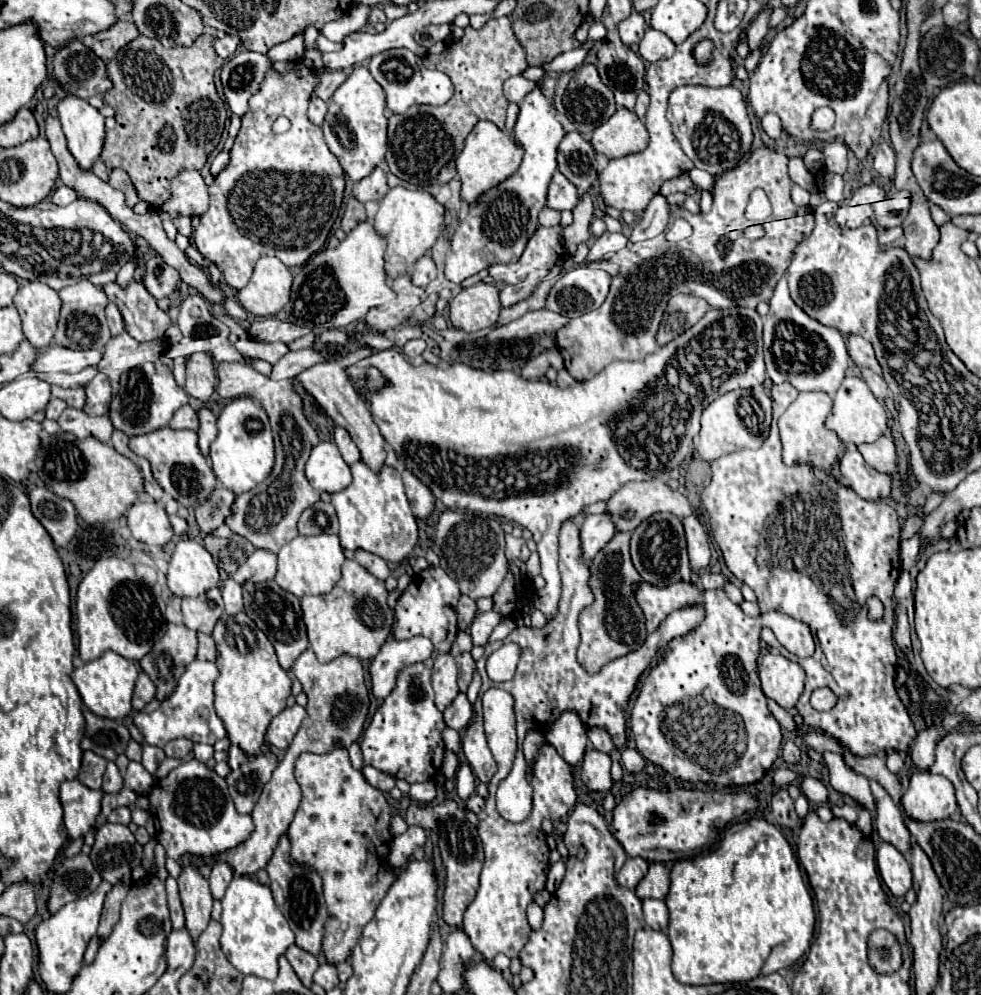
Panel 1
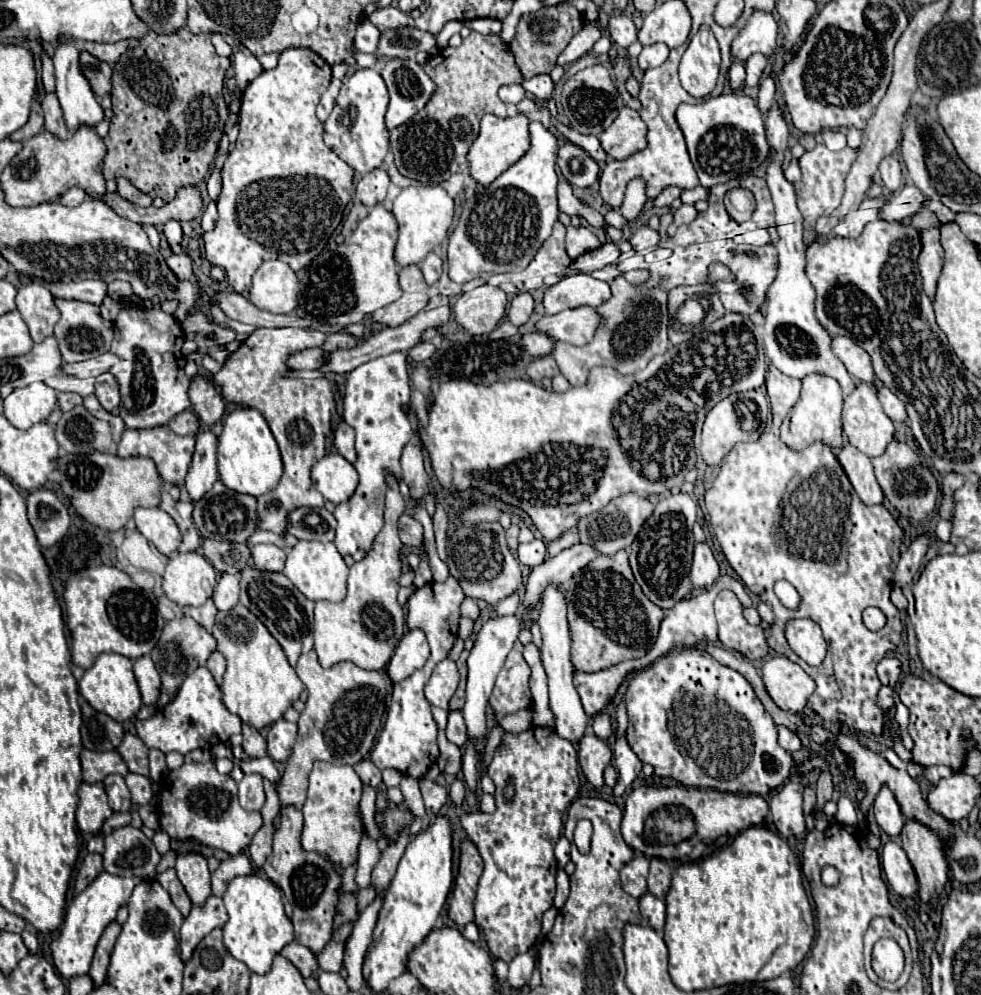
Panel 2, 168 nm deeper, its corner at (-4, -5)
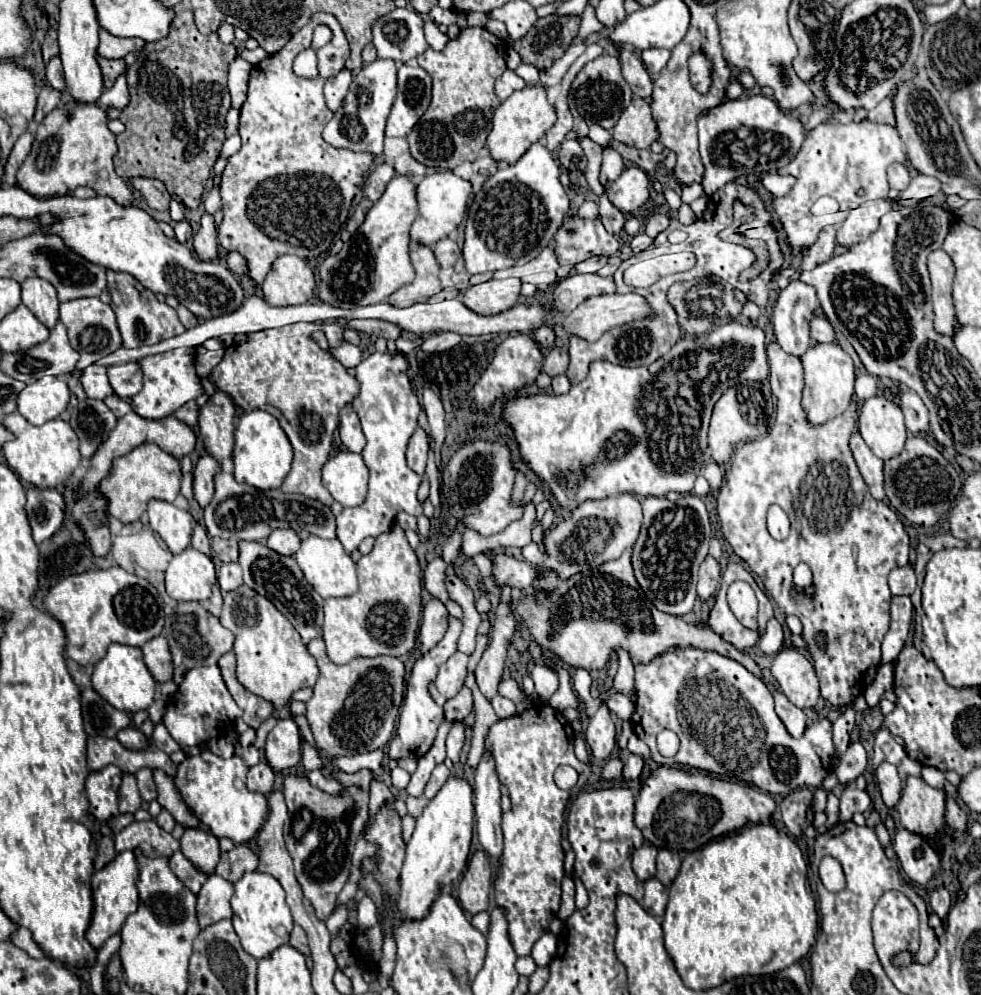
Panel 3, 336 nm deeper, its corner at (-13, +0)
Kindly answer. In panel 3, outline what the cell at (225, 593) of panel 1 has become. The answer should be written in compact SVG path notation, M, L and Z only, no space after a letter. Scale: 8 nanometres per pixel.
M224 563L218 571L218 585L222 591L234 591L242 585L242 569L238 563Z

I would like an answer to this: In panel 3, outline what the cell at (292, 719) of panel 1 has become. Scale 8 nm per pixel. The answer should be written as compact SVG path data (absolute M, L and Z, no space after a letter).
M280 719L268 733L264 755L272 771L284 771L302 759L300 753L300 729L292 719Z

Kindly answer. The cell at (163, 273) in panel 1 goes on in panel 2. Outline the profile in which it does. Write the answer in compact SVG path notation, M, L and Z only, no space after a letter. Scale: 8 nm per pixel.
M171 254L167 258L167 266L173 270L177 280L189 280L193 276L193 262L187 254Z

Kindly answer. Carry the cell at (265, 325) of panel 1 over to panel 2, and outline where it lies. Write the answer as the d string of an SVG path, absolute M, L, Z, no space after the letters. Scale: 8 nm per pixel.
M257 328L235 350L223 368L211 376L227 402L255 408L267 420L283 458L283 476L277 488L257 498L257 530L269 530L275 534L287 534L289 514L301 506L319 508L323 496L309 478L311 466L325 456L325 432L331 426L335 412L333 388L329 380L289 380L285 378L285 360L289 354L321 346L327 334L309 328Z

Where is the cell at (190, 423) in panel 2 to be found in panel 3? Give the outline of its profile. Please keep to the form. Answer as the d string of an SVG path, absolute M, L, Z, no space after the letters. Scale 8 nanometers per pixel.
M188 401L188 403L182 405L180 409L176 409L176 411L174 411L174 417L176 417L178 421L190 425L190 427L196 425L196 421L198 421L198 405L196 405L196 401Z

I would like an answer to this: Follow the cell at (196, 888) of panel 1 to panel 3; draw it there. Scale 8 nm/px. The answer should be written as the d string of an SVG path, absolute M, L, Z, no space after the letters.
M184 829L184 835L180 839L182 853L202 869L202 873L210 875L214 871L214 865L218 863L220 849L218 849L218 837L214 837L208 831L202 829Z

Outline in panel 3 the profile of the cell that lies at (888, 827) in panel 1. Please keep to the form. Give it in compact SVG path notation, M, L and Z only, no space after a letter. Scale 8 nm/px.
M882 761L876 769L876 777L878 777L878 787L882 793L882 799L884 799L886 807L892 809L894 801L898 801L898 789L902 789L902 779L898 777L896 765Z

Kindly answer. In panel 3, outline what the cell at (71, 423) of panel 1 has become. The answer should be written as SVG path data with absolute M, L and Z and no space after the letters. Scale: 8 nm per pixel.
M84 399L72 409L70 427L80 439L82 457L92 457L98 445L108 437L116 425L116 415L100 399Z

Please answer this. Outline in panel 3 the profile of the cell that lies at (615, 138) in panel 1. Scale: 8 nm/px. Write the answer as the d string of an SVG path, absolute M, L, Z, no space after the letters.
M634 97L612 129L612 135L616 141L622 141L630 147L648 149L658 139L658 125L652 119L650 105L644 99Z

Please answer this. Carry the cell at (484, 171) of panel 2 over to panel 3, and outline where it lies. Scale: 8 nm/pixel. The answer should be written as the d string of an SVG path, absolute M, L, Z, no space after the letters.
M540 83L538 85L526 85L524 89L514 91L508 99L504 99L494 109L492 131L488 135L486 147L490 149L490 155L498 163L502 163L502 161L514 163L530 149L532 143L540 141L554 123L556 123L556 111L546 99L546 89Z

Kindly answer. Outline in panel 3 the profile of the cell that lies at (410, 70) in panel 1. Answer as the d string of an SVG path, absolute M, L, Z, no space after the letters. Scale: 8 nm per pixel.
M408 63L398 69L398 95L392 105L386 137L406 137L430 105L432 79L422 67Z

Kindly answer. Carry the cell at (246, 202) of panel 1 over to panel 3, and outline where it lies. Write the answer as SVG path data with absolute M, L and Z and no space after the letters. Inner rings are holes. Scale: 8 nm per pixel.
M318 11L310 17L308 25L300 29L278 53L266 57L250 71L248 97L240 109L240 127L238 127L242 149L236 155L228 157L220 183L224 221L218 227L218 241L224 249L238 251L248 259L248 273L256 283L264 281L274 259L284 253L292 253L312 261L320 253L328 251L334 235L344 227L348 219L354 195L364 185L364 173L370 171L370 167L374 165L374 155L354 153L350 149L336 149L322 139L324 125L334 115L324 103L322 87L326 77L332 77L344 69L348 55L350 55L348 39L338 19L330 13ZM318 23L326 23L332 29L332 39L318 49L318 77L316 79L296 77L292 73L292 61L302 49L310 47L312 31Z

